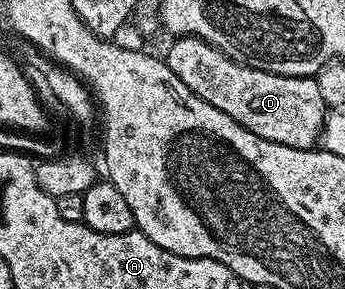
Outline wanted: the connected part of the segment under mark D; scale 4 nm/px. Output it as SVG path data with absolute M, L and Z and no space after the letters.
M179 35L167 49L165 60L173 75L196 93L205 103L225 111L253 135L281 143L285 147L314 149L323 132L329 106L321 99L321 87L315 77L286 77L242 65L225 55L217 47L205 43L200 37Z

